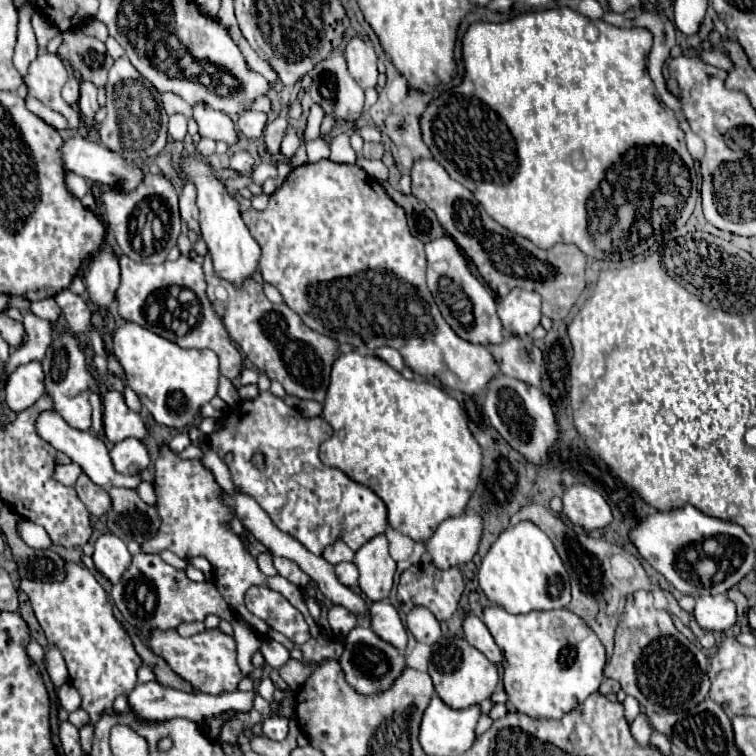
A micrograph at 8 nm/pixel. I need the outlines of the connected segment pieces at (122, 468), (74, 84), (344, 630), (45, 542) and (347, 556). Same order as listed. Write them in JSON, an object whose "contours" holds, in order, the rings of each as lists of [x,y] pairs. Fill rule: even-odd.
{"contours":[[[[127,438],[123,442],[117,442],[109,454],[115,470],[125,476],[141,474],[149,466],[149,452],[145,444],[137,438]]],[[[71,76],[71,78],[67,80],[67,84],[63,86],[63,98],[65,98],[65,102],[71,104],[71,106],[77,104],[77,100],[79,100],[79,80],[77,80],[75,76]]],[[[331,606],[329,608],[329,624],[337,636],[347,636],[357,626],[357,618],[347,608]]],[[[21,518],[19,520],[19,534],[25,540],[25,544],[29,544],[31,548],[49,548],[51,540],[45,532],[45,528],[41,528],[39,524]]],[[[337,540],[337,544],[331,544],[329,548],[325,548],[323,558],[329,564],[339,564],[339,562],[353,562],[355,560],[355,552],[341,540]]]]}

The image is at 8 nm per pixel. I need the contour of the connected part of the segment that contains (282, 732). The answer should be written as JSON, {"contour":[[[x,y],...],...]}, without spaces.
{"contour":[[[271,716],[263,722],[263,734],[271,740],[285,740],[289,734],[289,720],[283,716]]]}

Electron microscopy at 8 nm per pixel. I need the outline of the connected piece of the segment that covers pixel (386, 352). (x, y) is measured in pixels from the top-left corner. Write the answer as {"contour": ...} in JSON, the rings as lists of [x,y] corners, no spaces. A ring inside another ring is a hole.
{"contour":[[[381,346],[375,350],[375,356],[379,356],[381,360],[385,360],[391,368],[395,368],[397,372],[401,372],[405,366],[403,366],[403,358],[401,354],[395,350],[395,348],[389,348],[389,346]]]}

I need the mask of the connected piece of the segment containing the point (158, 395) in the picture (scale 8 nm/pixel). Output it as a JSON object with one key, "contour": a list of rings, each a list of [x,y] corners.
{"contour":[[[135,322],[117,328],[117,360],[125,370],[127,386],[139,396],[157,424],[169,428],[189,426],[199,408],[217,394],[219,360],[213,350],[185,350]]]}

